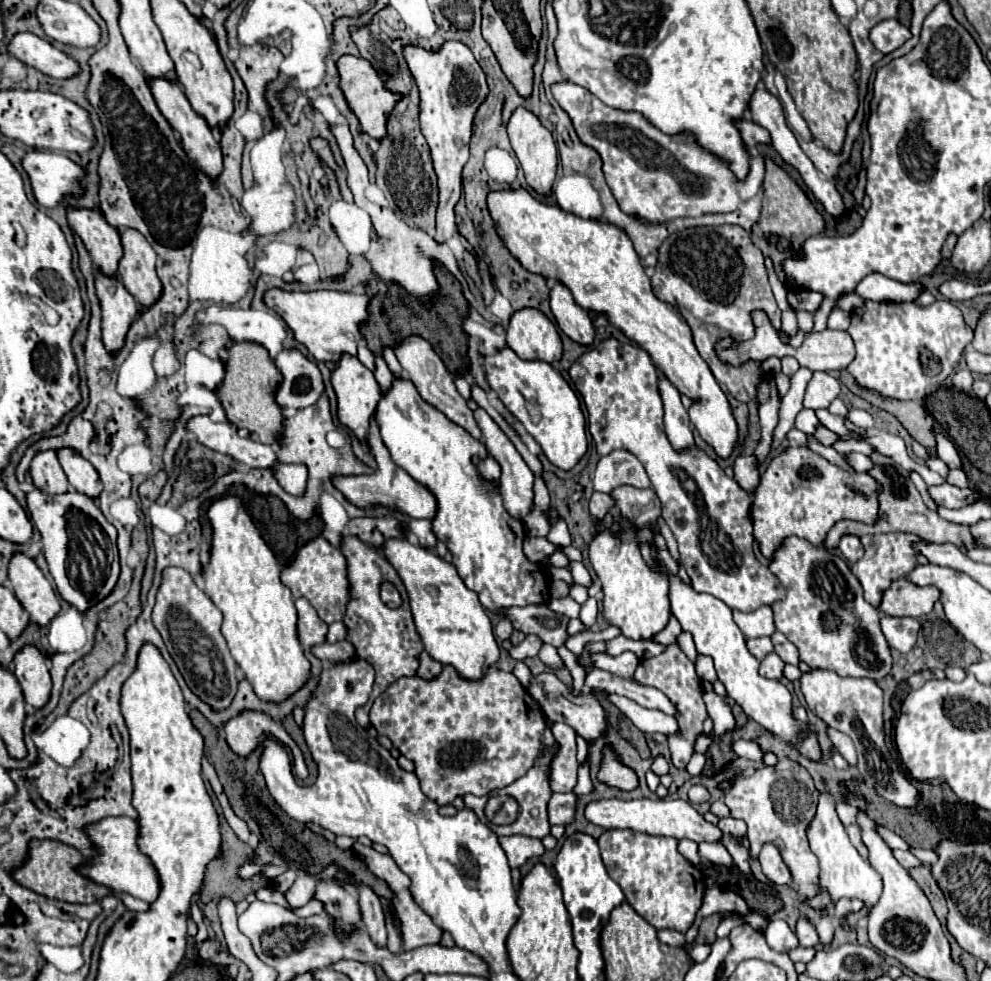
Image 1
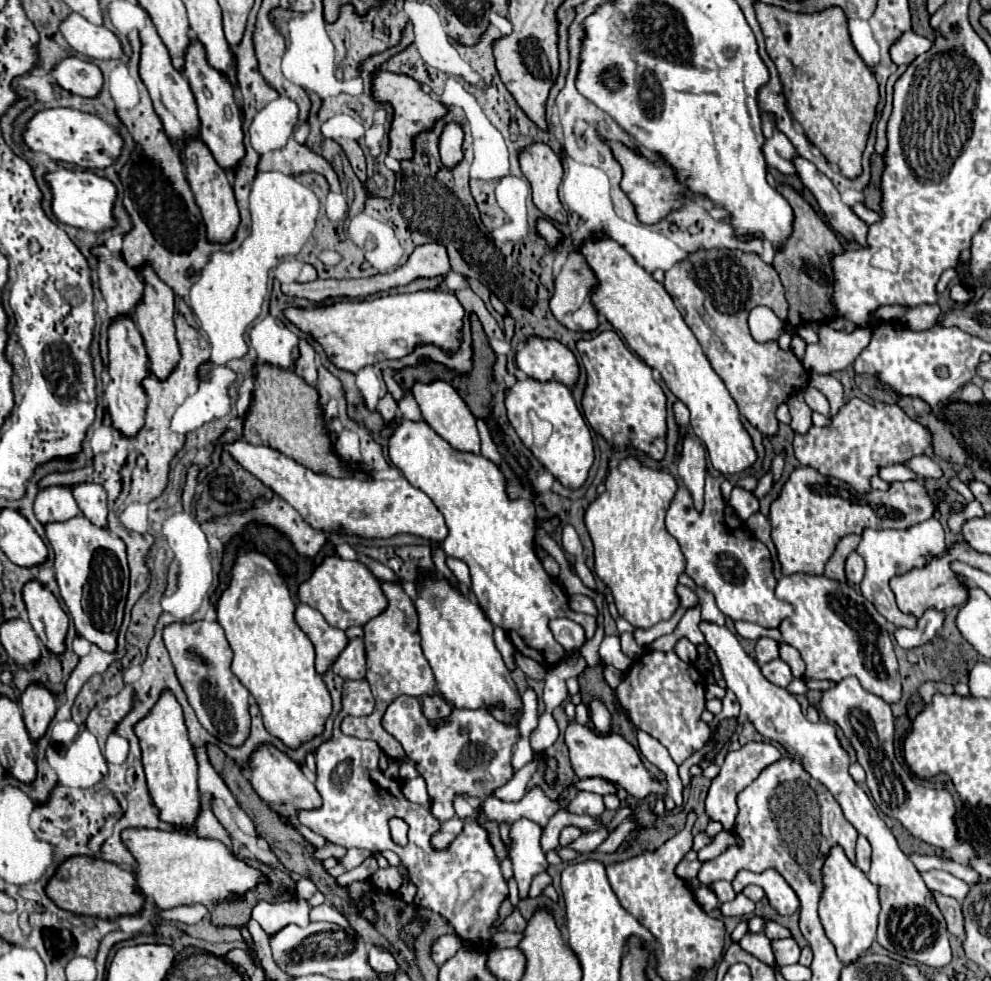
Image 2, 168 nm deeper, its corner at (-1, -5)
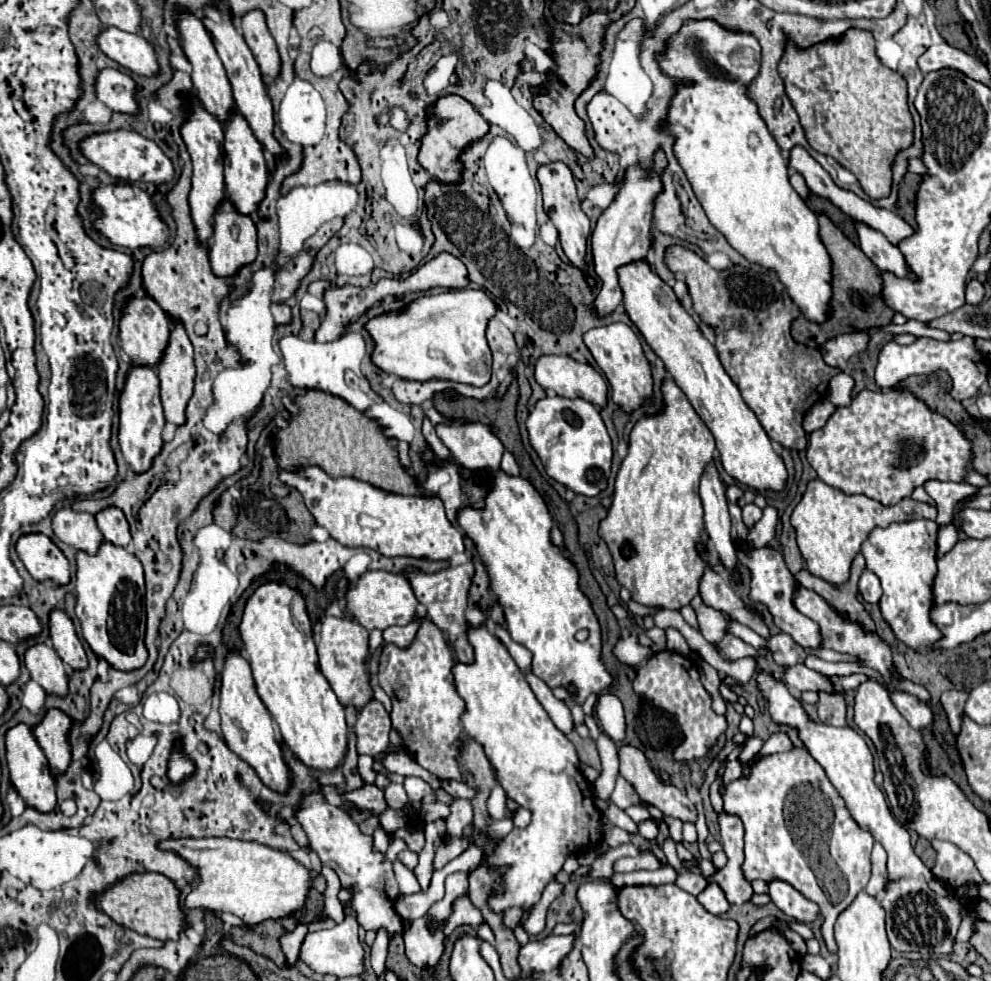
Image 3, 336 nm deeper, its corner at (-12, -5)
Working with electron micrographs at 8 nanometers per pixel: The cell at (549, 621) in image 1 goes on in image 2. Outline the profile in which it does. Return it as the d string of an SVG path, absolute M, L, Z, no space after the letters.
M554 619L550 623L550 629L554 633L554 639L568 651L568 653L576 653L584 643L584 629L574 623L572 619Z

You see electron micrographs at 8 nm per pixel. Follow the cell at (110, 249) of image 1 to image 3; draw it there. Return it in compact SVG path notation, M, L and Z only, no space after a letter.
M149 295L129 297L121 313L123 315L121 315L119 329L121 329L121 347L123 347L123 351L131 357L133 365L151 365L151 367L155 367L161 359L163 347L167 345L167 331L169 331L169 323L171 323L169 315Z

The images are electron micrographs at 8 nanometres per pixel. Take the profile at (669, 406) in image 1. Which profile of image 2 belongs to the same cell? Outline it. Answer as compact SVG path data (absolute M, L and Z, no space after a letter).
M692 435L682 439L682 455L678 455L678 479L692 495L696 511L704 507L704 481L706 481L706 451L700 443L694 441Z

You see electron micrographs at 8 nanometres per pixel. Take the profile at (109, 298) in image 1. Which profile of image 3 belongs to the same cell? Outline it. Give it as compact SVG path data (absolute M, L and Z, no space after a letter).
M133 365L127 373L125 387L119 397L119 445L125 461L133 471L145 471L151 465L151 459L161 451L163 425L165 417L159 399L159 377L149 365Z

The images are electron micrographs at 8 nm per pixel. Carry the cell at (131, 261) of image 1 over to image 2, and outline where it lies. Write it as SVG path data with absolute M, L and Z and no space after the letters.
M150 265L140 269L140 275L144 279L144 299L140 301L140 305L136 309L134 321L136 321L136 327L142 335L142 339L144 339L152 375L158 379L166 379L174 371L176 363L180 361L178 341L174 337L174 293L166 283L162 283L156 277L156 273L152 273Z

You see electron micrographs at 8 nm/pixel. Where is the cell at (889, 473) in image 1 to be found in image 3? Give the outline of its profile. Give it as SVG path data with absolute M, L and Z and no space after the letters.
M859 553L853 563L851 563L851 575L845 583L841 585L833 585L833 583L827 583L827 581L811 581L811 573L801 569L797 571L797 581L803 585L803 587L809 587L813 591L817 591L819 595L823 595L839 613L863 623L869 631L875 629L875 623L873 619L867 617L865 613L865 607L863 603L859 601L859 589L857 589L857 581L859 581L859 571L865 567L865 559L863 555Z

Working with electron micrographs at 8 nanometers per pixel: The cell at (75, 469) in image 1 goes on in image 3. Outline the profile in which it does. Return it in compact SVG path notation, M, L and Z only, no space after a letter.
M109 505L109 507L101 509L101 511L97 511L95 519L97 519L99 531L103 533L103 537L109 543L115 543L119 547L129 545L129 541L131 541L129 525L127 525L127 519L125 519L125 515L123 515L123 511L119 507Z

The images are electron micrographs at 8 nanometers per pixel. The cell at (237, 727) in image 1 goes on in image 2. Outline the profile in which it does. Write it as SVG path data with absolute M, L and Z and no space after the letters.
M262 745L250 759L250 783L254 787L254 791L260 795L260 799L272 807L272 811L276 811L280 817L284 817L310 845L314 845L316 849L324 847L328 841L322 835L316 835L312 829L304 827L298 821L298 813L304 809L316 809L320 807L320 793L316 791L316 787L312 785L312 781L302 773L302 769L284 753L280 753L274 745Z

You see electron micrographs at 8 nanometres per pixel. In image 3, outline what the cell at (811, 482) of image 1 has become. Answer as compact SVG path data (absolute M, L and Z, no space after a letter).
M813 479L807 483L807 489L793 509L791 525L797 533L799 551L807 563L807 571L815 577L821 577L829 583L845 583L849 575L849 567L853 557L859 553L861 543L867 539L875 525L887 527L891 523L911 521L911 519L935 519L937 509L929 503L913 501L909 497L901 499L897 505L885 507L875 499L865 495L847 495L821 479Z

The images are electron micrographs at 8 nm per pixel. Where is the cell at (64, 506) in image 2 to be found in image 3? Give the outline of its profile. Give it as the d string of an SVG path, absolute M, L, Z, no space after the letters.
M57 509L53 515L53 533L73 549L83 549L87 553L95 553L99 543L103 541L101 531L97 529L95 517L85 511L75 509Z

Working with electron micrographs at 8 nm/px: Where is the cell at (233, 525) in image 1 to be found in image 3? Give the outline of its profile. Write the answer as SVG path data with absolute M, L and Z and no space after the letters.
M267 581L255 589L255 593L247 599L243 617L239 623L239 635L243 641L243 649L249 657L253 681L257 693L269 713L273 715L275 723L279 725L281 737L287 747L311 769L315 771L333 771L347 749L347 723L345 723L345 709L339 703L337 695L333 693L329 681L319 671L317 649L313 641L311 621L307 615L305 599L299 589L289 587L285 581Z

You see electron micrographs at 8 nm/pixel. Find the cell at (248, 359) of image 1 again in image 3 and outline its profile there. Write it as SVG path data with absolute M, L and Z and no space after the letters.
M307 389L305 395L295 395L293 403L297 405L297 413L289 415L287 427L277 431L275 441L275 457L281 469L293 471L297 467L317 465L335 479L353 477L401 495L425 493L401 467L397 449L381 433L381 427L373 419L367 419L361 411L353 409L343 399L321 389Z

